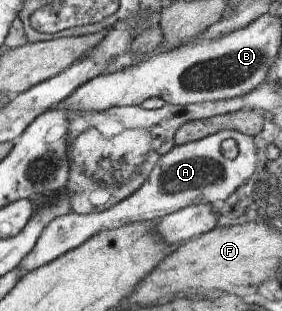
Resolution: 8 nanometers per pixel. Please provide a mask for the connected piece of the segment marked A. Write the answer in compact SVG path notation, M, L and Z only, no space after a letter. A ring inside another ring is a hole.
M222 130L202 138L200 141L172 148L168 154L158 158L159 165L152 170L148 180L144 180L140 189L124 201L115 204L108 210L86 215L71 211L69 214L53 219L43 231L39 241L36 242L35 249L18 266L21 270L21 277L40 266L48 265L70 250L84 245L84 242L102 230L113 230L134 222L160 220L168 214L191 205L213 204L216 200L226 200L230 194L239 190L239 186L244 186L252 174L258 172L262 156L263 151L258 150L254 137L234 130ZM226 140L234 140L234 144L238 148L236 158L226 158L222 154L222 142L226 142Z

